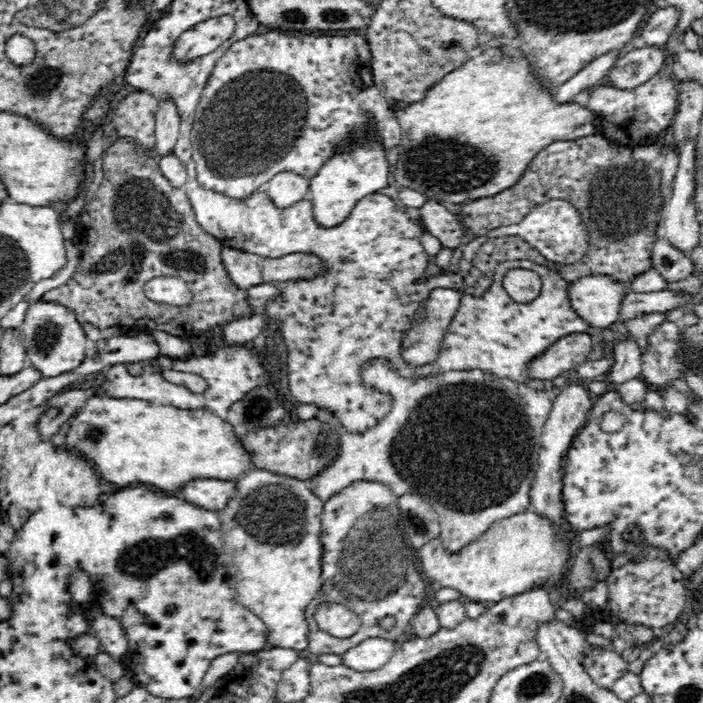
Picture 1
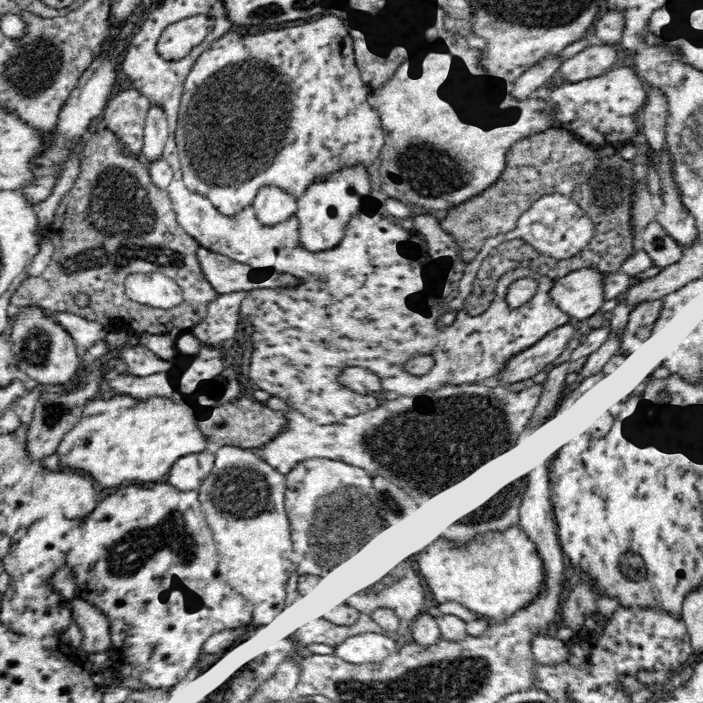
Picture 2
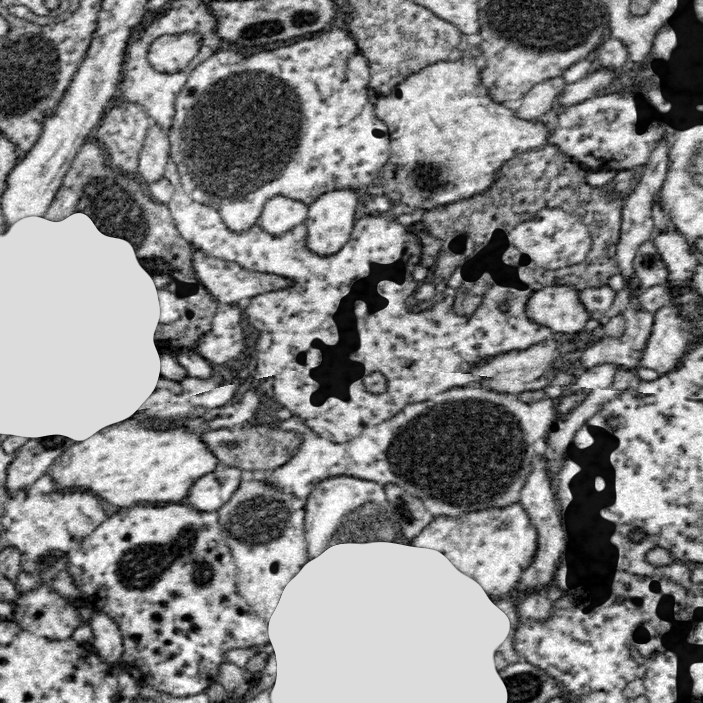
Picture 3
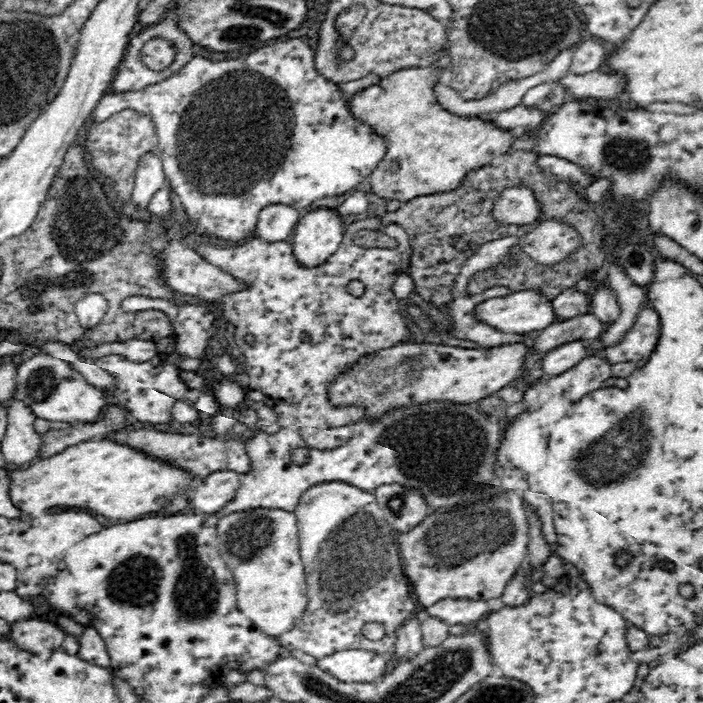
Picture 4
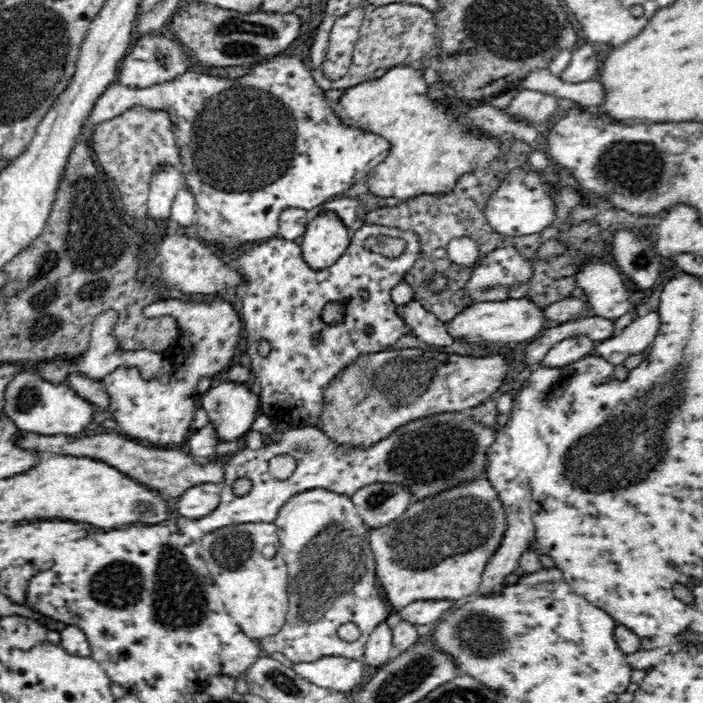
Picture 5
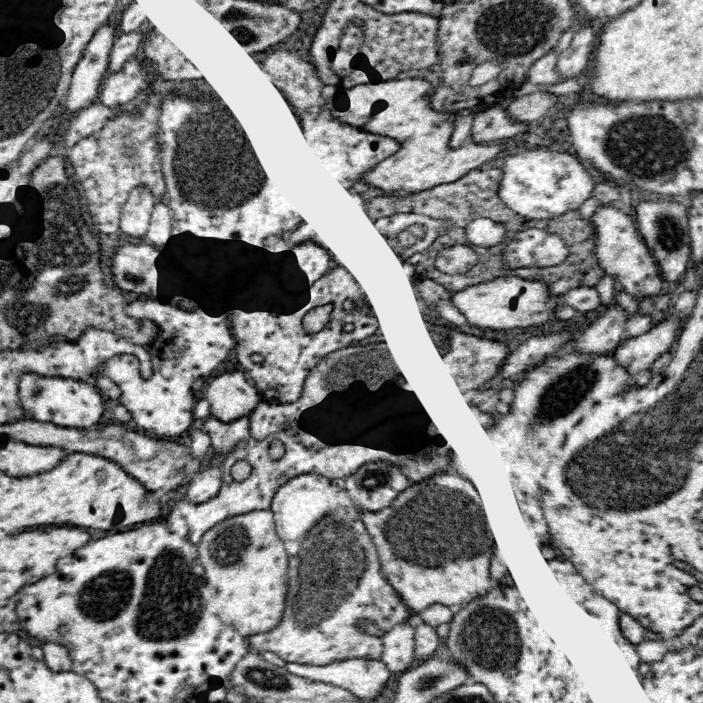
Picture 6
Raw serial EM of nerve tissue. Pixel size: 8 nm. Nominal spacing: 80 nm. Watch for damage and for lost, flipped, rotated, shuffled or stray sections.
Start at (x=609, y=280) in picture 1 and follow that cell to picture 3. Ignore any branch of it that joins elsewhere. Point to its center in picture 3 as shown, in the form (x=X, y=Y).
(x=561, y=307)

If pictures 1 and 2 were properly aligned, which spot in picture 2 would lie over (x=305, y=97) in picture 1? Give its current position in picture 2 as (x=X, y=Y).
(x=288, y=89)

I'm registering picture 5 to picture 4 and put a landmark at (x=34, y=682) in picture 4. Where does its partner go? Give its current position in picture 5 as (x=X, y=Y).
(x=25, y=672)

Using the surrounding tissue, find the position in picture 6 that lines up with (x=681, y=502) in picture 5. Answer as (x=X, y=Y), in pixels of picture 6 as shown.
(x=693, y=515)

